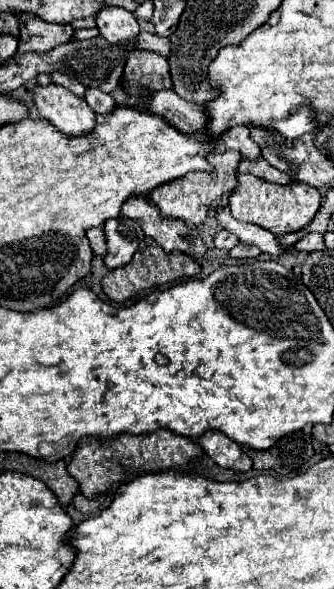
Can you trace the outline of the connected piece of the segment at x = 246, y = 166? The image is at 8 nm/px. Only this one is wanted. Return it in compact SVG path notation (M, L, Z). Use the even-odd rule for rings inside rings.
M241 158L239 168L241 174L255 174L267 182L273 184L289 184L289 176L285 176L283 172L279 172L277 168L273 168L265 158L257 158L257 160L249 160L249 158Z

